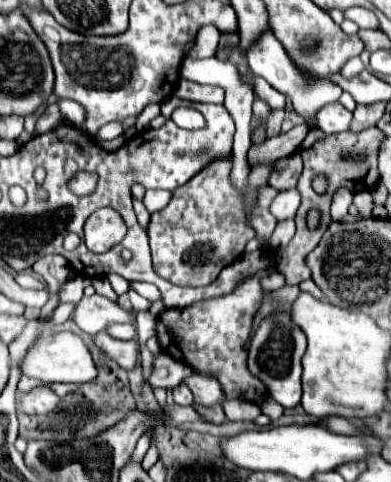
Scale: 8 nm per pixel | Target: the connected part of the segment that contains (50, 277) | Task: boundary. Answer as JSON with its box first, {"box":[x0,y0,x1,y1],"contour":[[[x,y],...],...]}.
{"box":[33,255,73,319],"contour":[[[45,255],[33,263],[33,269],[45,279],[49,291],[49,301],[41,309],[41,319],[51,319],[55,307],[59,305],[59,289],[73,277],[73,269],[61,255]]]}

